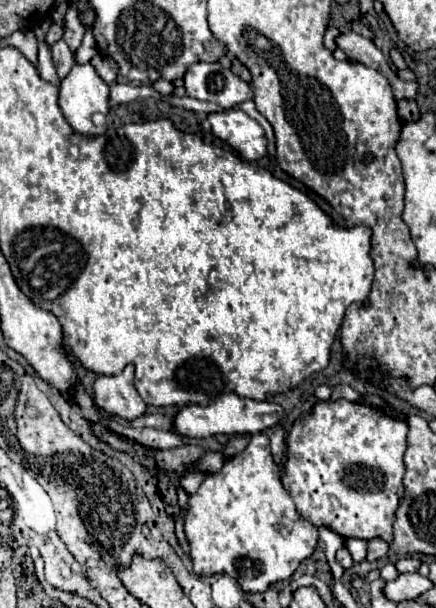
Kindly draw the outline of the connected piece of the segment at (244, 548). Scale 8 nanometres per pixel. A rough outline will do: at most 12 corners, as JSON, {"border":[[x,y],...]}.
{"border":[[247,448],[189,496],[195,574],[243,592],[291,578],[317,528],[269,452]]}

